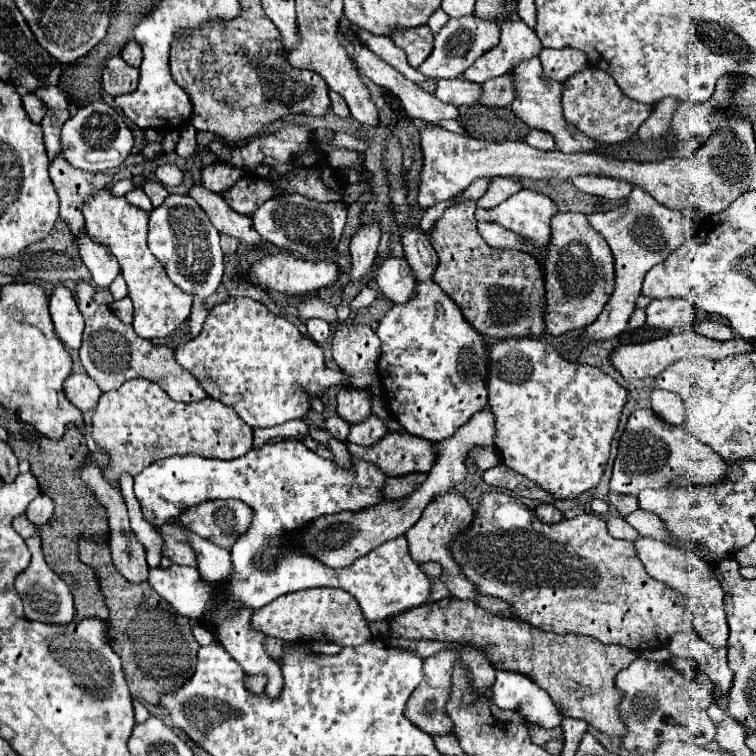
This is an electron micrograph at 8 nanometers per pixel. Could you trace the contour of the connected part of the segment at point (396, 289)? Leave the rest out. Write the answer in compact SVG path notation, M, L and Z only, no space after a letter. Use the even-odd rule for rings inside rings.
M384 258L378 266L376 282L380 292L396 304L406 302L414 294L414 276L404 258Z

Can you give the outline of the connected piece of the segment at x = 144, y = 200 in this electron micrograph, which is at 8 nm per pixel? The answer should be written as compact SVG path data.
M134 188L134 190L130 190L124 198L126 198L130 204L134 204L134 206L146 210L146 212L152 210L152 202L150 202L150 198L146 196L146 192L144 192L142 188Z

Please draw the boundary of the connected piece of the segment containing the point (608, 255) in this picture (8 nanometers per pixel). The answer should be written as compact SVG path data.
M558 212L552 218L552 234L548 248L540 250L528 244L518 234L502 228L494 222L478 222L478 232L492 248L510 248L510 250L526 250L542 258L544 264L544 280L546 280L546 332L552 336L562 336L566 332L584 330L604 310L604 304L612 296L614 288L614 256L606 244L606 240L588 224L584 214L576 212Z

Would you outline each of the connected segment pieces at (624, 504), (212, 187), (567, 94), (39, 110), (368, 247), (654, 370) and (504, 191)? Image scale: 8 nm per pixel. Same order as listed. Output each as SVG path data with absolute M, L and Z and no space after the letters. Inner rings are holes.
M608 494L608 502L620 512L620 514L630 514L638 508L638 498L630 496L630 494Z
M216 164L216 166L204 168L204 172L202 172L202 184L204 184L204 188L208 188L210 192L224 194L224 192L230 188L230 178L233 178L234 185L235 181L243 175L244 172L240 169L228 168L228 166Z
M586 68L584 72L578 72L570 76L566 82L566 90L562 94L562 108L564 118L574 124L580 132L586 136L604 142L604 144L616 144L622 140L628 140L636 134L638 126L650 116L652 106L640 104L628 96L622 94L622 90L616 86L614 78L598 68Z
M26 94L26 96L22 98L22 104L24 104L24 110L28 112L28 116L30 116L32 122L40 122L40 120L44 118L46 106L44 106L40 100L36 100L34 94Z
M378 224L374 226L362 226L352 242L350 242L350 256L352 256L352 272L350 272L350 282L360 282L364 276L374 266L376 260L376 248L380 242L380 228Z
M676 332L676 334L668 334L664 338L658 340L650 340L650 342L642 342L642 344L620 344L616 348L612 348L610 352L610 362L612 366L626 378L626 380L636 380L636 378L648 378L648 376L658 376L664 368L676 364L682 358L724 358L730 354L746 354L752 352L752 342L744 340L744 338L732 338L726 342L720 340L712 340L706 336L700 336L696 332Z
M496 176L490 180L492 180L492 184L488 184L488 192L478 200L478 208L494 208L524 188L518 180L514 180L510 176Z

